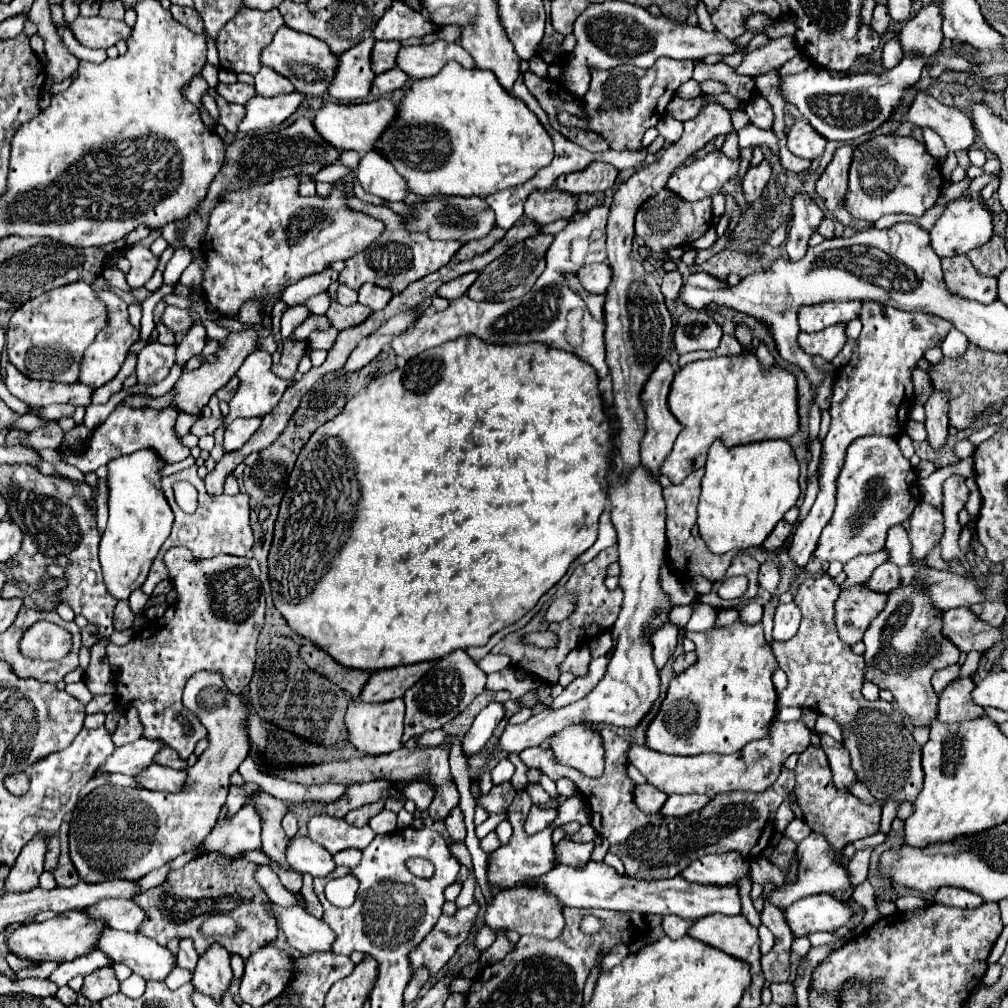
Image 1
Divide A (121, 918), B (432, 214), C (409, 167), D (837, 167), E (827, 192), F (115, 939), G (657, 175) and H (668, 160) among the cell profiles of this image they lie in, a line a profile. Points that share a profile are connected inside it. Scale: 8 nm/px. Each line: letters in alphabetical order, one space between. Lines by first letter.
A
B
C
D E
F
G H

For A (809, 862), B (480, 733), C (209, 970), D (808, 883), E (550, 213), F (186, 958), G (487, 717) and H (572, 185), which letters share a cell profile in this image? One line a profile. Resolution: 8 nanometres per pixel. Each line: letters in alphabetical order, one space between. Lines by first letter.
A D
B G
C
E
F
H

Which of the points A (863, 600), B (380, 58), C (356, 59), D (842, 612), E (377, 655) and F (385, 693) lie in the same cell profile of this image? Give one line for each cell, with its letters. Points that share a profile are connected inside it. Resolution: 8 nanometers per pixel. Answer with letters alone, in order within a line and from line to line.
A D
B
C
E
F

